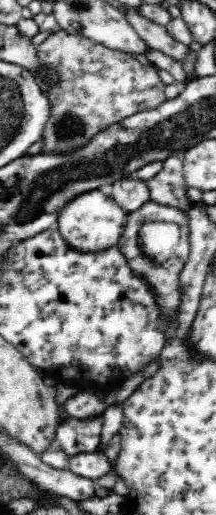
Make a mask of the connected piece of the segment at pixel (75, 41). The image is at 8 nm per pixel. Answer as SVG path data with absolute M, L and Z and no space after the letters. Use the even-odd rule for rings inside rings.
M55 29L36 46L35 54L40 72L36 72L33 76L43 87L50 104L49 115L40 139L42 142L40 153L54 156L72 154L88 146L94 136L98 136L112 124L120 124L120 121L138 112L152 112L167 100L164 93L165 84L154 65L140 64L130 54L95 43L82 35L73 35L68 31ZM50 77L55 77L53 83L46 81Z

